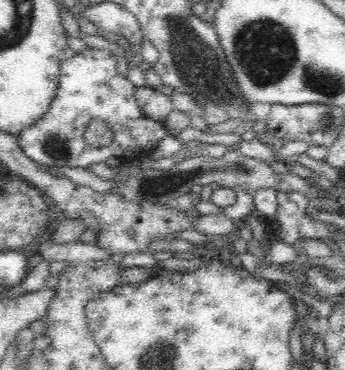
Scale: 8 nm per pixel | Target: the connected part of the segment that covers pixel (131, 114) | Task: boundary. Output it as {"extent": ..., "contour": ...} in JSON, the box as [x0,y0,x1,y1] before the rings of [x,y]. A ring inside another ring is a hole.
{"extent":[18,47,169,168],"contour":[[[87,47],[70,58],[62,58],[59,85],[49,109],[34,124],[19,132],[18,146],[30,161],[44,166],[88,168],[117,157],[132,160],[144,157],[169,135],[165,121],[146,118],[136,104],[135,85],[120,75],[116,56],[106,49]],[[94,119],[106,121],[114,138],[106,146],[91,146],[83,137],[86,125]]]}

